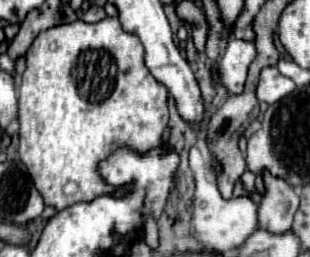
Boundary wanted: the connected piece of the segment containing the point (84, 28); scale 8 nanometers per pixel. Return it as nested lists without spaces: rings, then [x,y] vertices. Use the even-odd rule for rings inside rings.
[[[104,18],[96,24],[76,20],[72,24],[44,30],[28,48],[26,62],[28,66],[18,88],[18,152],[46,206],[62,210],[74,202],[92,200],[102,192],[110,192],[112,188],[102,182],[96,166],[118,146],[144,152],[160,144],[162,132],[168,124],[168,92],[144,66],[144,48],[140,46],[140,40],[124,32],[118,18]],[[70,182],[76,184],[76,194],[64,192],[64,186]]]

